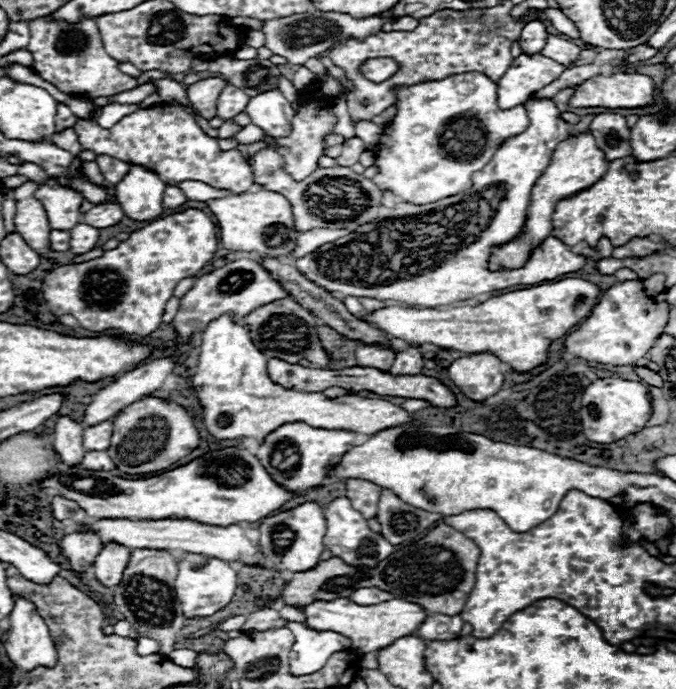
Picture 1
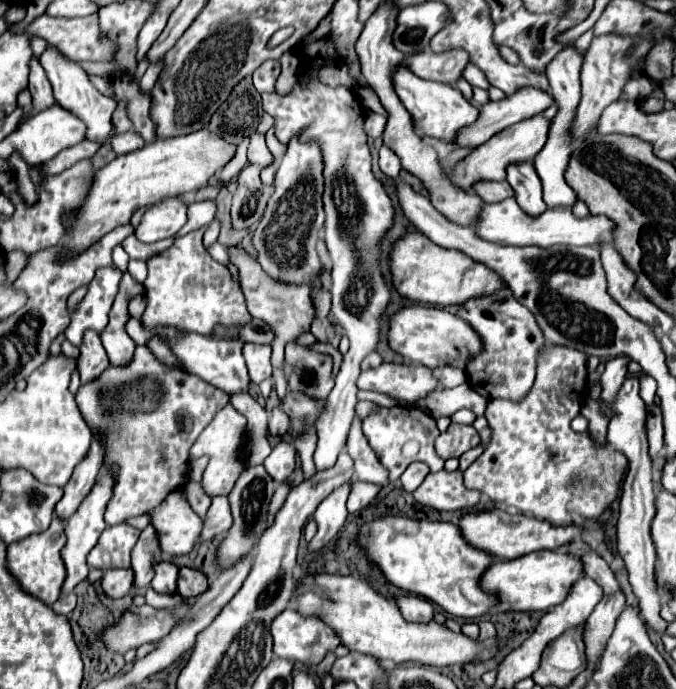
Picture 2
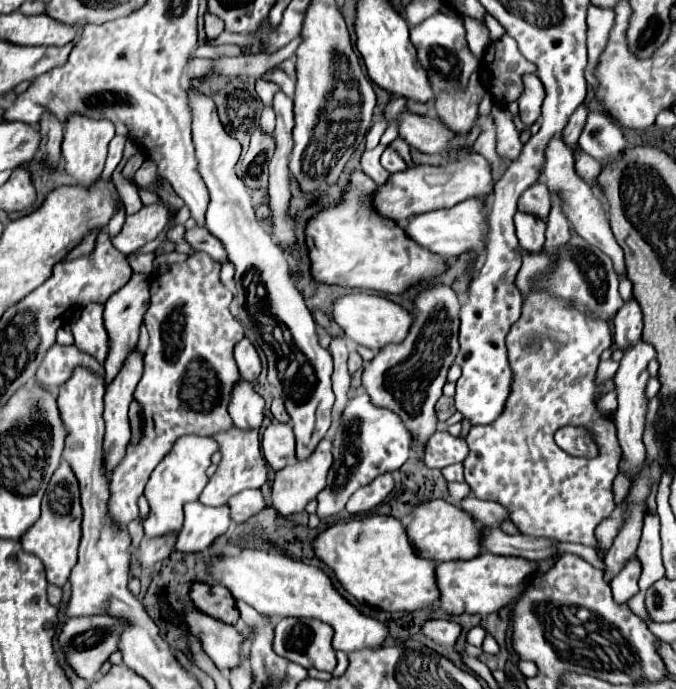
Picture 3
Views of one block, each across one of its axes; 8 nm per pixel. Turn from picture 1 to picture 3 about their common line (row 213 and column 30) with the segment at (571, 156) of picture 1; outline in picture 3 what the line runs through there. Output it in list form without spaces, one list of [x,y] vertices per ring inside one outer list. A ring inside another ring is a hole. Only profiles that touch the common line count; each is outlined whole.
[[[62,462],[60,468],[54,472],[46,496],[42,500],[42,516],[40,520],[20,538],[22,548],[30,554],[36,554],[44,568],[48,584],[64,586],[68,582],[70,570],[76,564],[78,556],[78,544],[80,544],[80,522],[82,522],[82,508],[80,508],[80,492],[78,492],[78,480],[72,472],[72,468]]]

